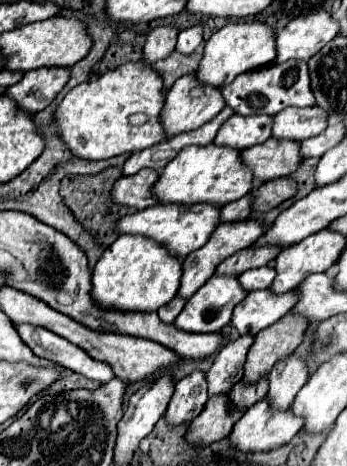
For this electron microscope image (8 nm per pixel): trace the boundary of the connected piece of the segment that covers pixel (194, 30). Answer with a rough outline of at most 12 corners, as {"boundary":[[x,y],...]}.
{"boundary":[[201,25],[183,29],[177,39],[179,53],[193,53],[203,43]]}

